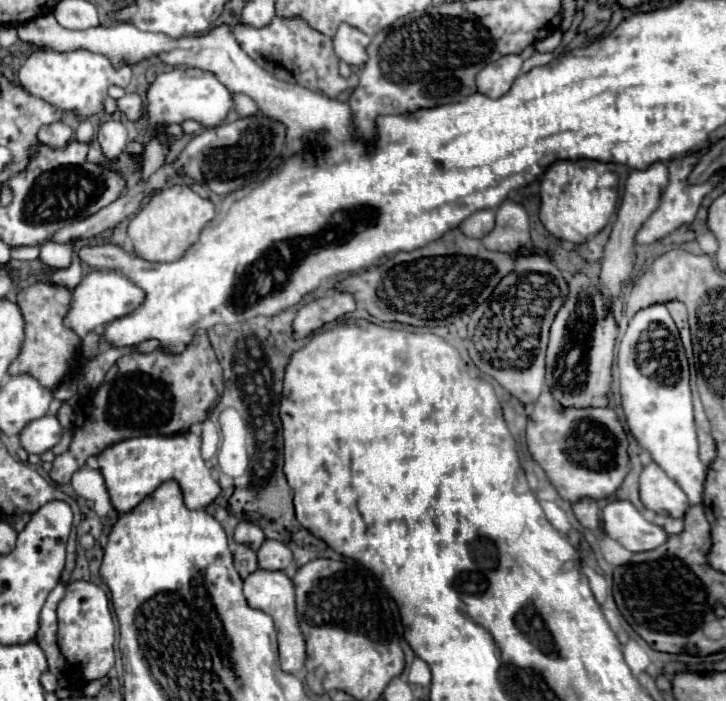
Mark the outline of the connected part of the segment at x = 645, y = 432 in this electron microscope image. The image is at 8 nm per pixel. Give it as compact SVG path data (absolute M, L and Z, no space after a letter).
M664 304L644 308L630 320L618 346L618 374L622 408L632 436L652 454L652 460L680 484L692 506L702 504L708 466L704 466L698 456L688 360L678 328Z

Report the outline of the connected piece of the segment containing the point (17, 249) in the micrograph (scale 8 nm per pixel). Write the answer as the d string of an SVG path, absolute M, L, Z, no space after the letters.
M38 244L38 246L14 246L10 250L10 254L14 260L38 260L40 248L42 248L42 244Z

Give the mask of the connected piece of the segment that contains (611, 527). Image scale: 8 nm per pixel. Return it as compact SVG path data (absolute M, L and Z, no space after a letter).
M616 500L602 510L604 530L630 552L656 550L668 542L664 528L648 522L630 502Z

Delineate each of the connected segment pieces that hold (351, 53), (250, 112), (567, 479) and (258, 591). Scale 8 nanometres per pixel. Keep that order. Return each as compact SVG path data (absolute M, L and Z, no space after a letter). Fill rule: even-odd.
M340 24L338 32L332 38L334 52L340 60L344 60L350 66L362 66L364 60L368 58L364 48L370 44L370 36L360 32L358 28L352 28L348 24Z
M232 94L234 100L234 110L238 112L238 116L254 116L258 114L258 108L254 104L252 98L248 98L246 94Z
M550 392L540 394L540 398L534 404L534 410L530 414L532 422L528 422L526 428L526 442L528 442L528 450L532 452L532 458L544 468L546 476L550 478L550 482L554 484L554 488L558 490L560 498L574 504L580 502L584 498L592 498L592 500L602 500L612 496L624 482L624 478L630 472L630 456L626 452L628 441L626 432L616 416L616 412L612 408L564 408ZM582 418L590 418L592 422L596 422L600 428L608 430L610 434L614 434L618 446L614 450L614 456L610 456L610 460L604 460L604 470L596 470L596 468L586 468L586 466L578 466L576 462L572 462L570 452L566 448L566 438L570 436L572 428L576 428L576 424Z
M256 570L252 572L246 580L244 580L244 596L246 600L254 606L260 608L264 612L268 612L276 624L278 630L278 642L280 642L280 662L282 668L286 672L296 674L298 670L302 670L304 662L306 662L306 642L302 636L302 630L298 626L298 618L296 618L296 598L294 598L294 582L292 578L284 572L284 570Z

